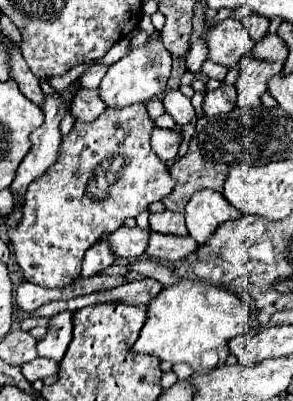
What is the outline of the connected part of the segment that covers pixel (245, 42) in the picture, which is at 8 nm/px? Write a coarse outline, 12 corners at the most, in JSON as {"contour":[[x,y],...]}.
{"contour":[[239,19],[205,35],[209,59],[233,67],[255,45]]}

